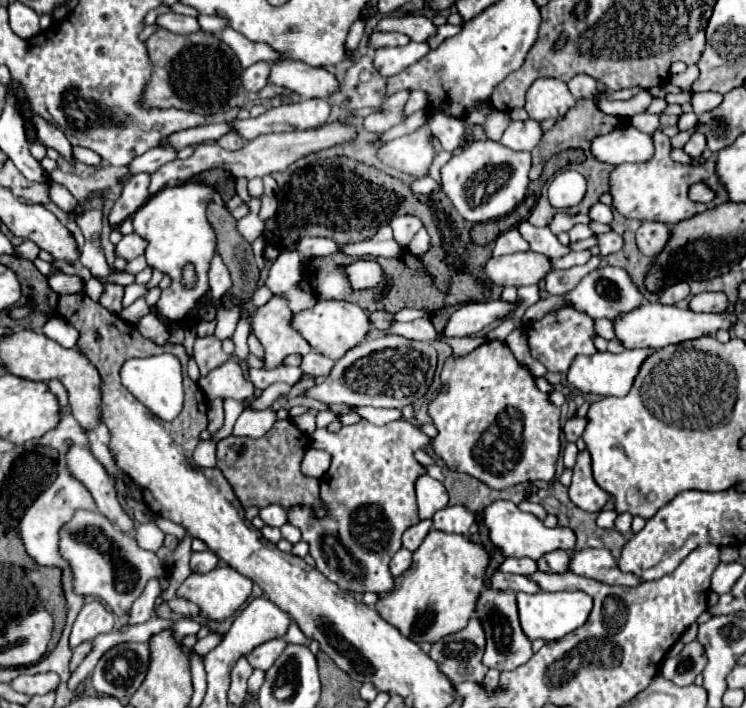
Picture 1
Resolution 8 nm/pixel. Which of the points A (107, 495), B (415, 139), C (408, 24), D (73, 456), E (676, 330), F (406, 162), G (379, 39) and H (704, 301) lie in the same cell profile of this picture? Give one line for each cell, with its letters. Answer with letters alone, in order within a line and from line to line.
A D
B F
C
E
G
H

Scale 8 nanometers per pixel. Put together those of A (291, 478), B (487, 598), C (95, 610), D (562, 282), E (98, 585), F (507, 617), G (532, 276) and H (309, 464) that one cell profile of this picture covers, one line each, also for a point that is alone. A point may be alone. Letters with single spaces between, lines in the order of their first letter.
A
B F
C
D
E
G
H

